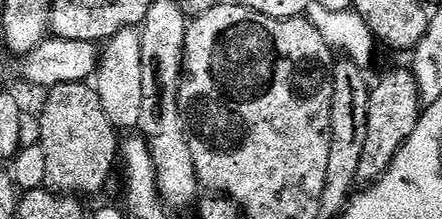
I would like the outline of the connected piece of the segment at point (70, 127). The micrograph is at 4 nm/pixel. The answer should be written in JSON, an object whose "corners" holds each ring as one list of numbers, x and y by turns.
{"corners":[[80,81,63,83,48,90,44,97,45,106,41,109,41,138,39,138,39,144,47,159,44,188,52,193,80,195,82,198,99,192,108,183,113,169,115,173,115,166,119,161,119,133,110,119,107,119,94,86]]}

